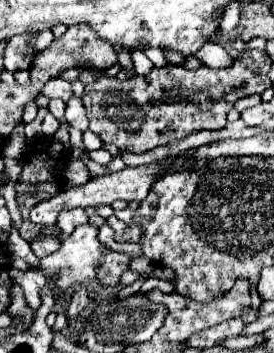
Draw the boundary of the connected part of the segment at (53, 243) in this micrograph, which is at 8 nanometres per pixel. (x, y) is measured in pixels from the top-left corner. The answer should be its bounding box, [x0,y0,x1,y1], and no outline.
[32,237,60,259]

